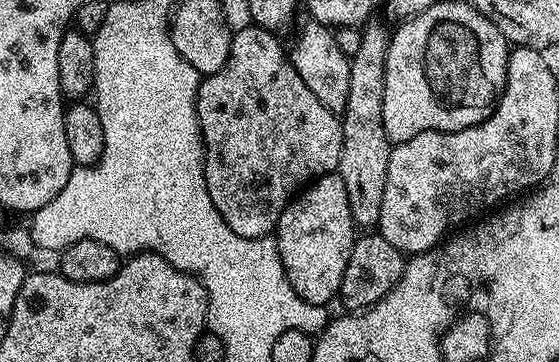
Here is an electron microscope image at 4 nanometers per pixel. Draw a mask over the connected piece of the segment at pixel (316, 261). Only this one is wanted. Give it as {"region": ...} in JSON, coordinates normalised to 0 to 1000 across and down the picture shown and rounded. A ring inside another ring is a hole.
{"region":[[[605,478],[574,483],[569,494],[558,497],[496,599],[492,657],[499,710],[506,721],[513,776],[521,776],[521,798],[528,798],[528,809],[535,809],[535,820],[542,820],[542,831],[589,843],[594,826],[597,831],[605,823],[608,776],[614,773],[614,754],[621,738],[623,713],[628,710],[635,663],[631,638],[635,638],[635,619],[621,555],[619,514]]]}

